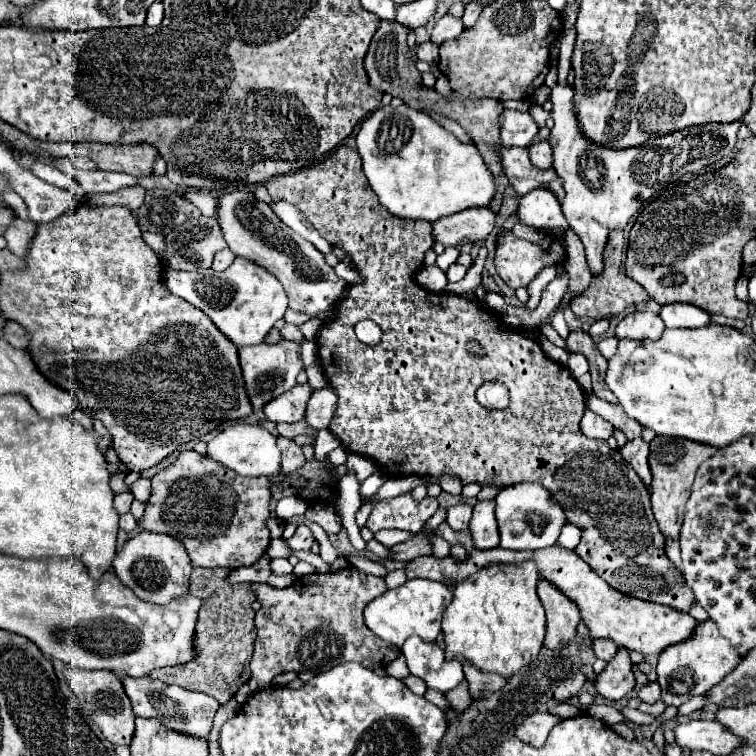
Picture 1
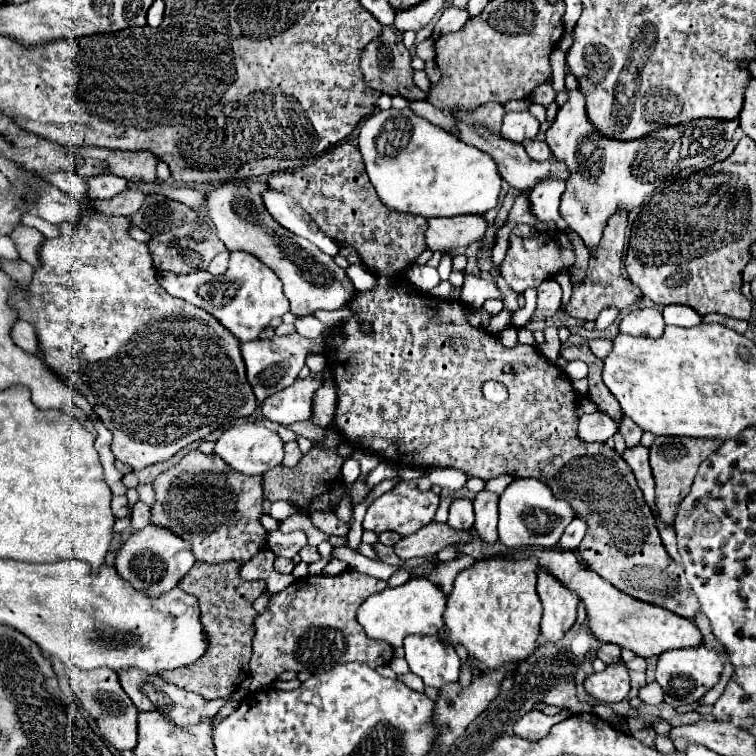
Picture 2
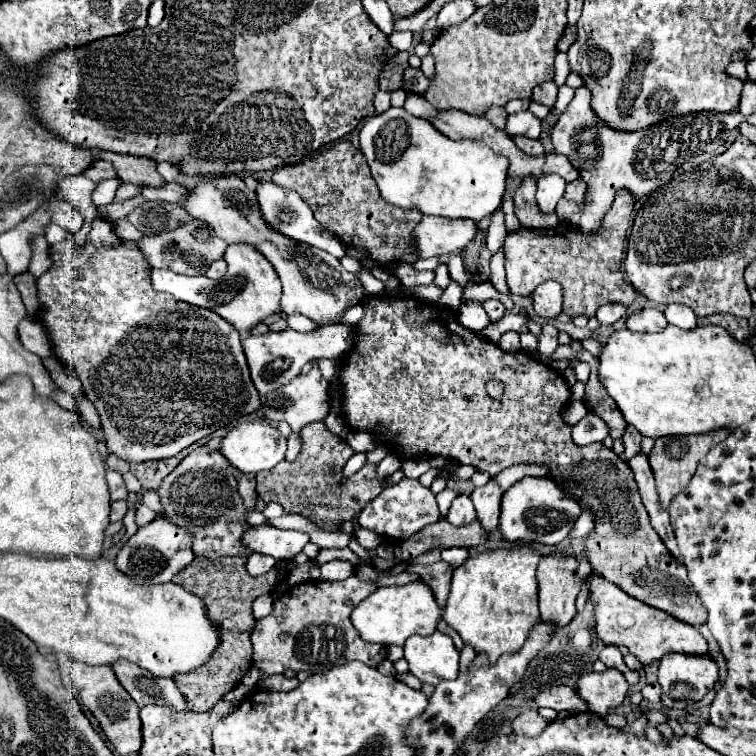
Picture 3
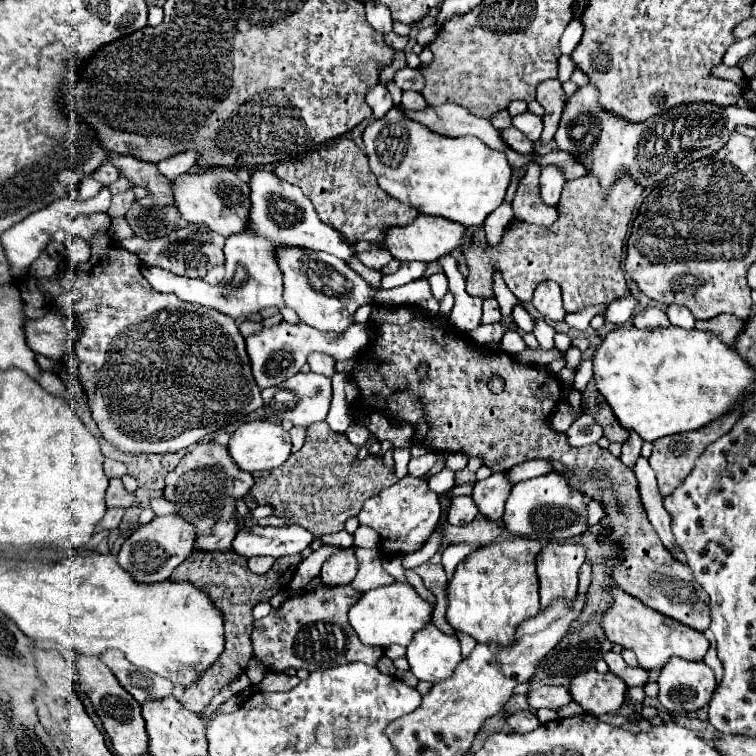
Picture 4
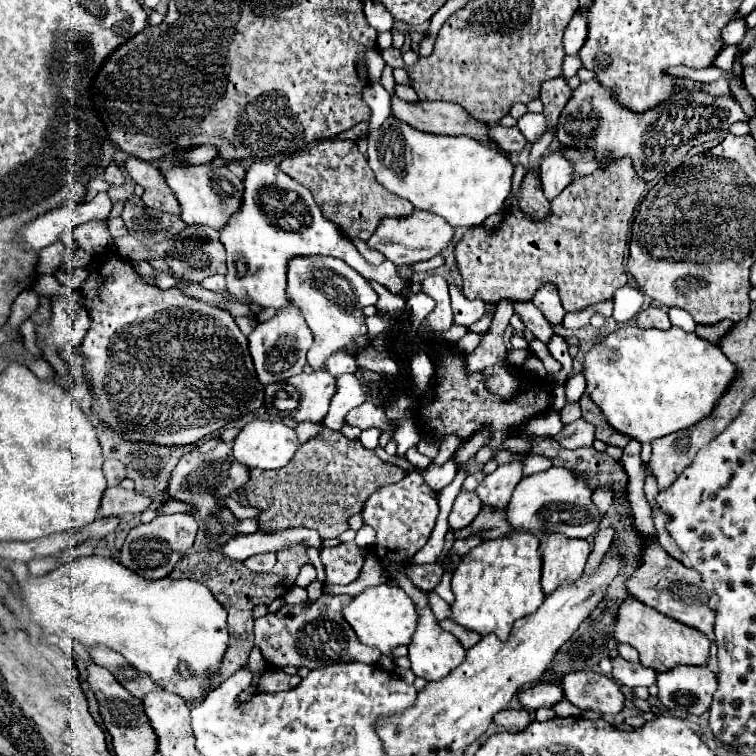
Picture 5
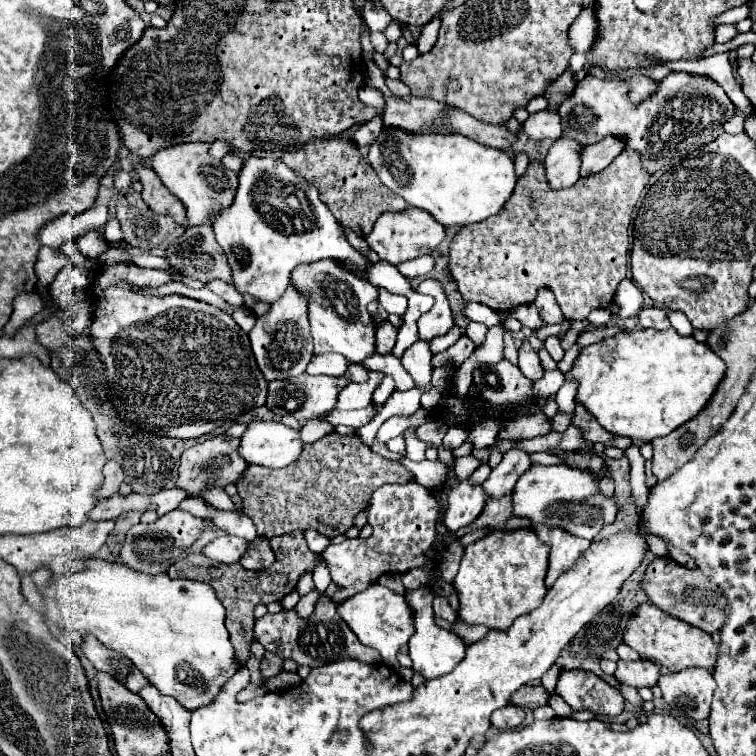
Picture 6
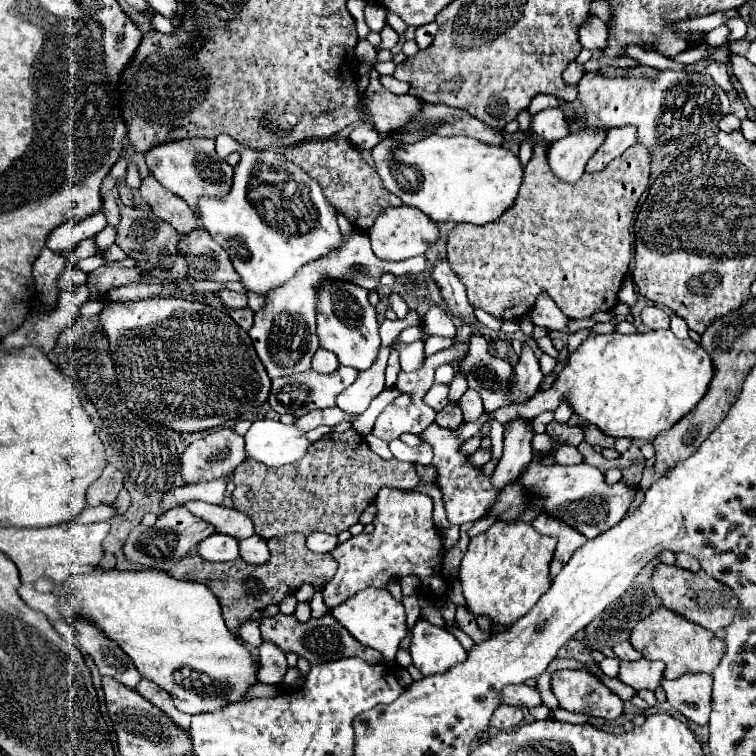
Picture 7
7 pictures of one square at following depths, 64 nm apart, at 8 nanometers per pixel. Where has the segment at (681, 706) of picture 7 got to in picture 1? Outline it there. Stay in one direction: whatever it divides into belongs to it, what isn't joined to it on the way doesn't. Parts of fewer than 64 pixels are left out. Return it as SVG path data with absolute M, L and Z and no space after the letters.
M710 618L700 622L688 640L682 644L672 644L660 652L656 674L658 684L662 686L662 702L666 706L680 706L690 698L704 694L708 688L728 676L740 662L742 654L726 638L720 636L718 626Z

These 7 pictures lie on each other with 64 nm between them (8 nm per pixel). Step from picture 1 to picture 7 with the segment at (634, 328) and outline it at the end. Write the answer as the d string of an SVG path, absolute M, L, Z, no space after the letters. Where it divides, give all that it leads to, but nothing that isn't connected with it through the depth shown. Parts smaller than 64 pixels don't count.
M650 306L650 308L644 308L642 314L640 314L644 326L648 326L650 330L660 330L660 328L670 328L670 316L658 308L658 306Z

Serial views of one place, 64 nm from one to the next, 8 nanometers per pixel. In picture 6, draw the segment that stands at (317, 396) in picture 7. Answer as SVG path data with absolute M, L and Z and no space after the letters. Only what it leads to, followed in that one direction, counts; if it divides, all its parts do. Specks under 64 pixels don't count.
M352 364L350 370L336 378L336 376L310 376L310 374L300 374L292 380L274 380L268 384L268 398L266 398L266 408L272 410L278 416L294 416L298 422L308 422L308 420L316 420L320 416L324 416L326 412L330 412L336 404L336 396L340 392L340 388L344 388L344 384L348 382L366 382L368 380L368 370L360 364Z

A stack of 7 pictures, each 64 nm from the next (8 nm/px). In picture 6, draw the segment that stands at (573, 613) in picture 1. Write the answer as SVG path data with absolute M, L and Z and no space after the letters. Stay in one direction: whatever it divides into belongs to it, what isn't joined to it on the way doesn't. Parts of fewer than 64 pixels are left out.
M534 528L534 532L540 536L544 544L550 546L550 556L548 556L548 574L546 574L546 588L552 588L552 584L558 580L560 574L568 572L572 564L580 560L580 556L588 550L590 542L568 536L562 528Z

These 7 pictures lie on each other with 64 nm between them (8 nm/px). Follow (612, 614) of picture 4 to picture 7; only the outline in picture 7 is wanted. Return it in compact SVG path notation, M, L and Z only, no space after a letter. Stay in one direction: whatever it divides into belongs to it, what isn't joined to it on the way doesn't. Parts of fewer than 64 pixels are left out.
M658 608L650 616L642 618L636 628L630 632L630 644L646 658L646 660L662 660L666 664L664 676L676 678L684 672L712 672L724 654L724 640L718 640L712 632L680 618L676 612L672 614L668 608Z

